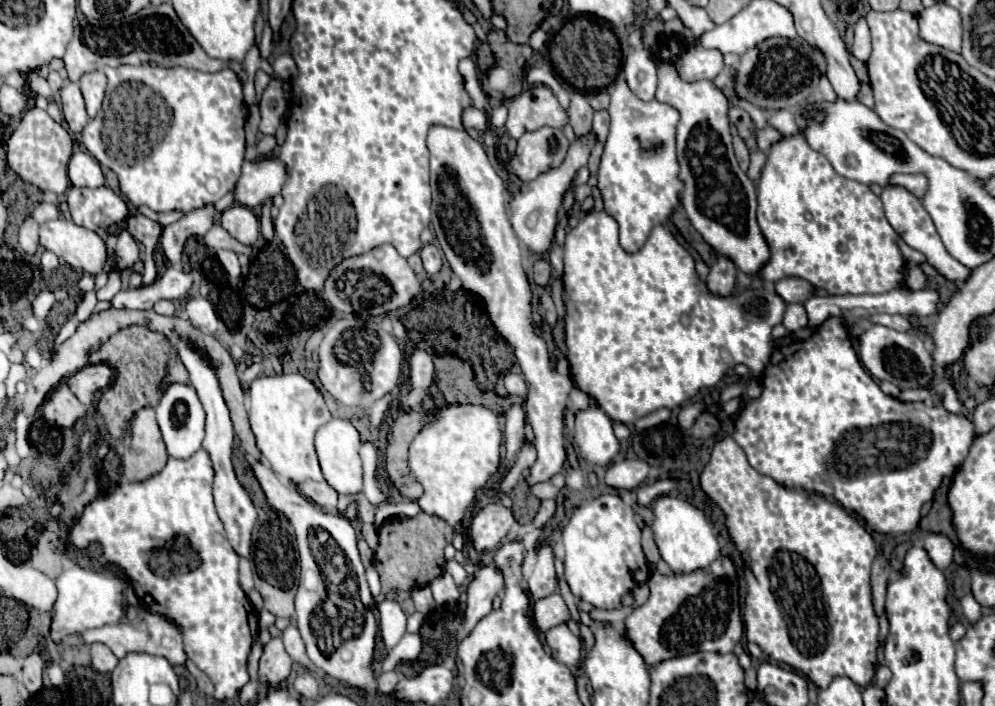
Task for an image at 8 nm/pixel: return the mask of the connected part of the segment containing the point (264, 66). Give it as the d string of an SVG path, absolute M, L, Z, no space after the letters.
M256 44L248 50L248 54L246 54L246 58L244 58L244 66L246 66L246 72L248 72L250 78L254 76L256 70L266 70L268 74L274 74L274 72L272 72L272 66L260 56L260 50L258 50Z

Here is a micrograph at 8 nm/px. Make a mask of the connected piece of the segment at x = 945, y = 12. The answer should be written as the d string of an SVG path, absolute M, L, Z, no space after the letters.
M936 2L918 14L920 36L936 46L960 52L962 46L962 22L960 12L946 2Z

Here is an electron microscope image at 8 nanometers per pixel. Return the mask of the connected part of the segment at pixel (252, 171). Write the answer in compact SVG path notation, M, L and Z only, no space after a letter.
M258 160L246 162L240 180L234 186L234 200L242 206L260 206L266 198L280 194L286 182L286 168L280 160Z

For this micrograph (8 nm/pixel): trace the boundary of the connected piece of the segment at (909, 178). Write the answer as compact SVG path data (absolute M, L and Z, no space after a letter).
M894 174L890 178L892 184L900 184L906 190L910 190L912 194L916 194L916 198L922 198L922 194L926 192L926 178L922 174Z

